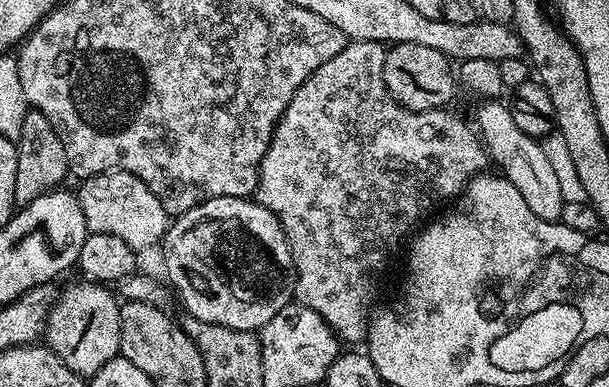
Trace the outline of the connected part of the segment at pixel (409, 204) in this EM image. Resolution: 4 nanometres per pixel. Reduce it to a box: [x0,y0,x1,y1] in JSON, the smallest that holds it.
[256,40,488,346]

